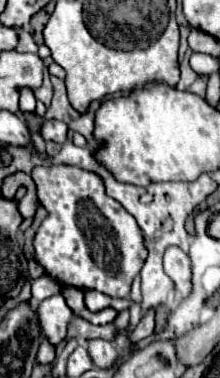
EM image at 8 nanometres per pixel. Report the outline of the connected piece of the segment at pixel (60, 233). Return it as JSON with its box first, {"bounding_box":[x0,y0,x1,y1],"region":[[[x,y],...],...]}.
{"bounding_box":[31,165,147,297],"region":[[[49,165],[49,167],[35,167],[31,171],[31,177],[37,185],[37,195],[41,199],[41,205],[49,213],[33,239],[35,259],[61,285],[71,285],[83,291],[93,289],[109,297],[127,297],[135,275],[139,273],[139,269],[143,267],[143,261],[147,259],[143,231],[139,229],[139,223],[135,221],[135,217],[121,203],[105,195],[101,177],[97,177],[95,173],[89,173],[71,165]]]}

